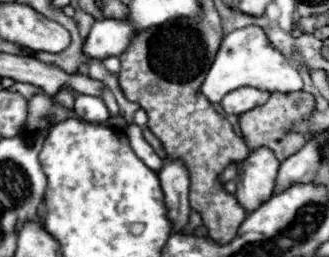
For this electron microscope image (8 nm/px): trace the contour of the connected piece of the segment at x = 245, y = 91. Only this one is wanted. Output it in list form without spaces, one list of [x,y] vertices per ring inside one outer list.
[[[238,88],[234,92],[228,92],[224,98],[222,98],[222,108],[226,114],[244,114],[256,106],[262,106],[266,104],[266,100],[270,98],[268,92],[262,92],[262,90],[256,90],[256,88]]]

